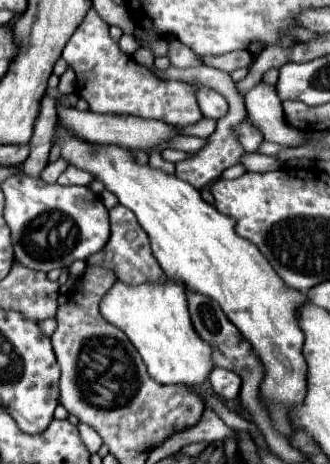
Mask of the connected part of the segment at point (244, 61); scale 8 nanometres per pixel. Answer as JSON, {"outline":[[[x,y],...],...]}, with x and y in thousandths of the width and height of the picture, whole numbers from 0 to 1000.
{"outline":[[[703,110],[703,114],[667,119],[667,123],[612,123],[612,131],[618,131],[618,140],[636,140],[636,144],[655,144],[655,149],[697,157],[697,153],[727,149],[727,144],[758,144],[770,123],[752,110]]]}

